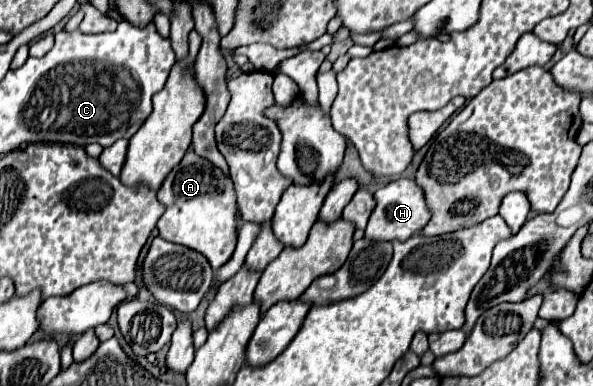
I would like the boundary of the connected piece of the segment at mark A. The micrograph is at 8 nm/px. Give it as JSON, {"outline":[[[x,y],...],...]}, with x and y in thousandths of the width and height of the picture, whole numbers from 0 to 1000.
{"outline":[[[317,386],[307,422],[300,422],[297,438],[283,448],[263,505],[280,536],[277,557],[266,567],[266,598],[273,619],[341,655],[361,702],[391,666],[401,619],[398,495],[391,464],[364,427]]]}

